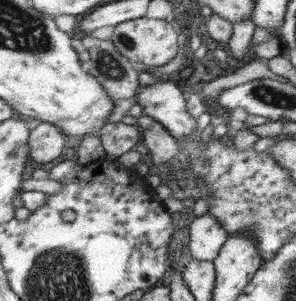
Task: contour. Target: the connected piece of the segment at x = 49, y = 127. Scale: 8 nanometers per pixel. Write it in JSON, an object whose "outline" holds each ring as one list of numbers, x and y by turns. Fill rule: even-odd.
{"outline":[[41,122,30,131,30,157,39,163,55,163,60,155,64,155,65,143,63,130,53,123]]}

